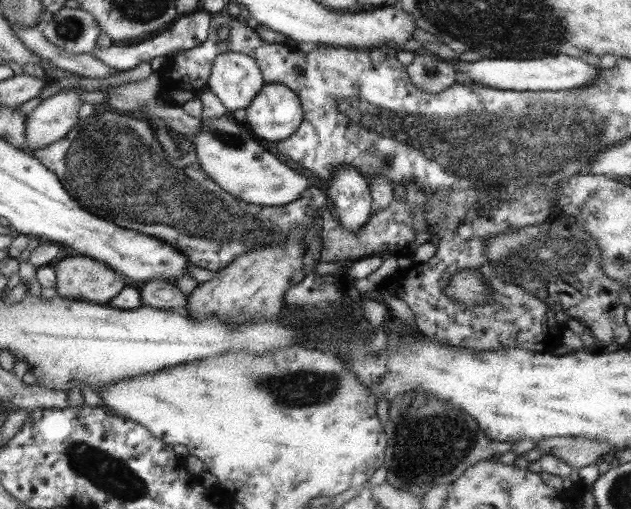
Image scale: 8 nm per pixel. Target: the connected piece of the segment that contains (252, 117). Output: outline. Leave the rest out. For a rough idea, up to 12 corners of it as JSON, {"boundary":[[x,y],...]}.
{"boundary":[[265,84],[245,108],[257,138],[283,142],[303,120],[299,96]]}

